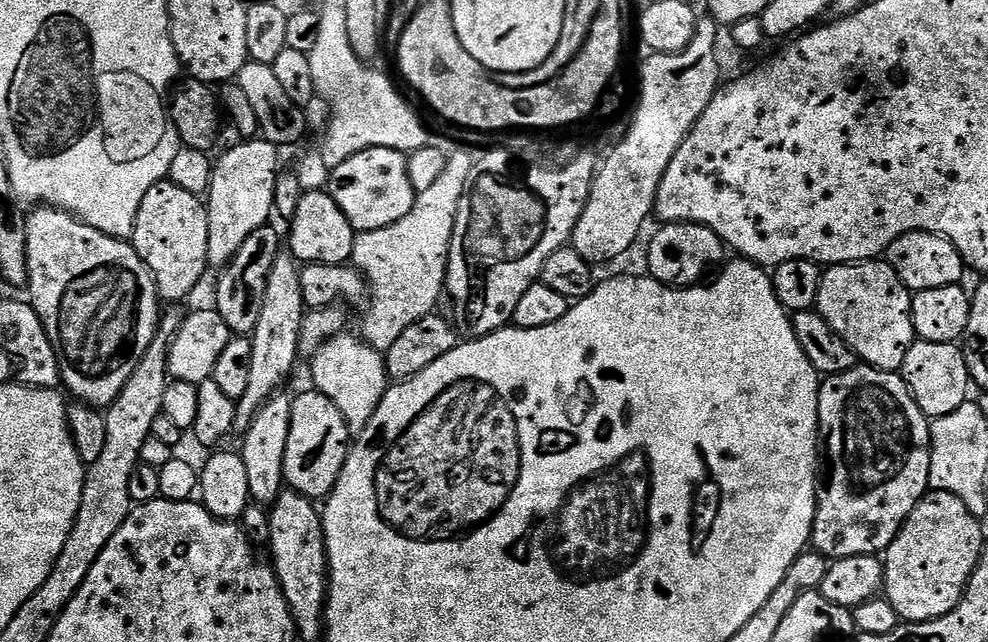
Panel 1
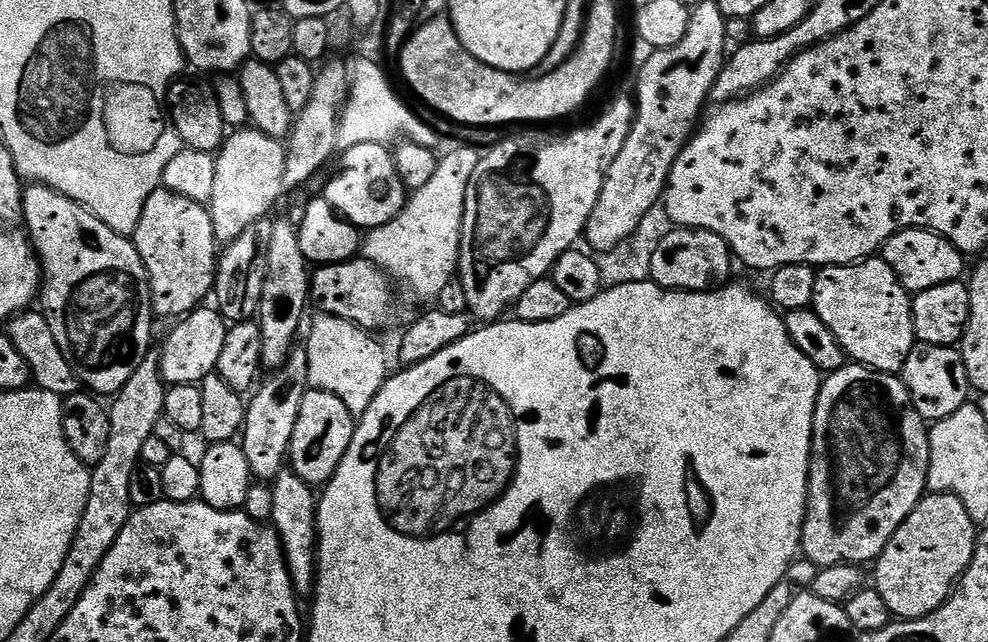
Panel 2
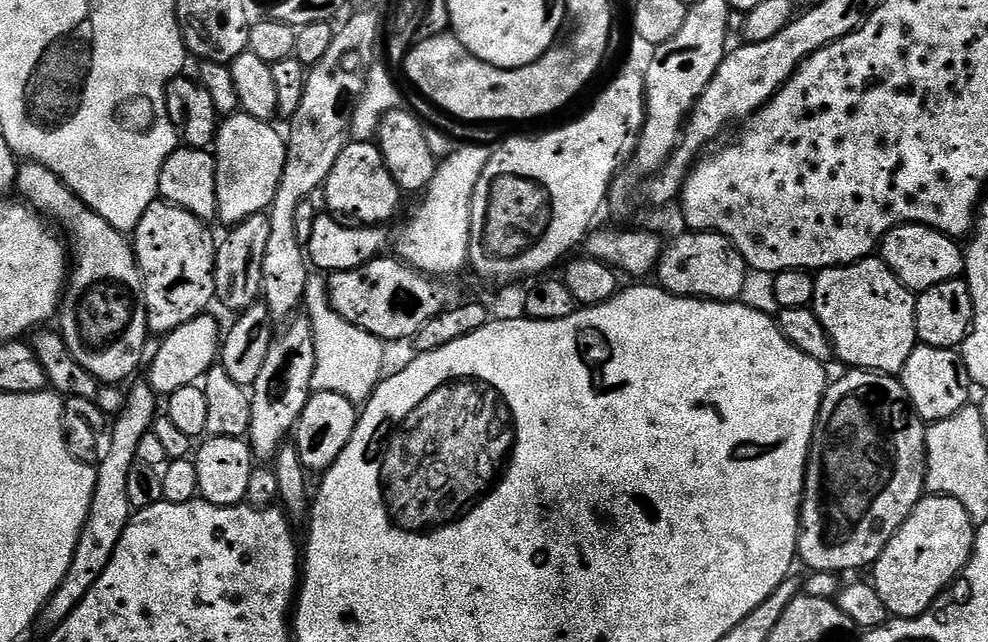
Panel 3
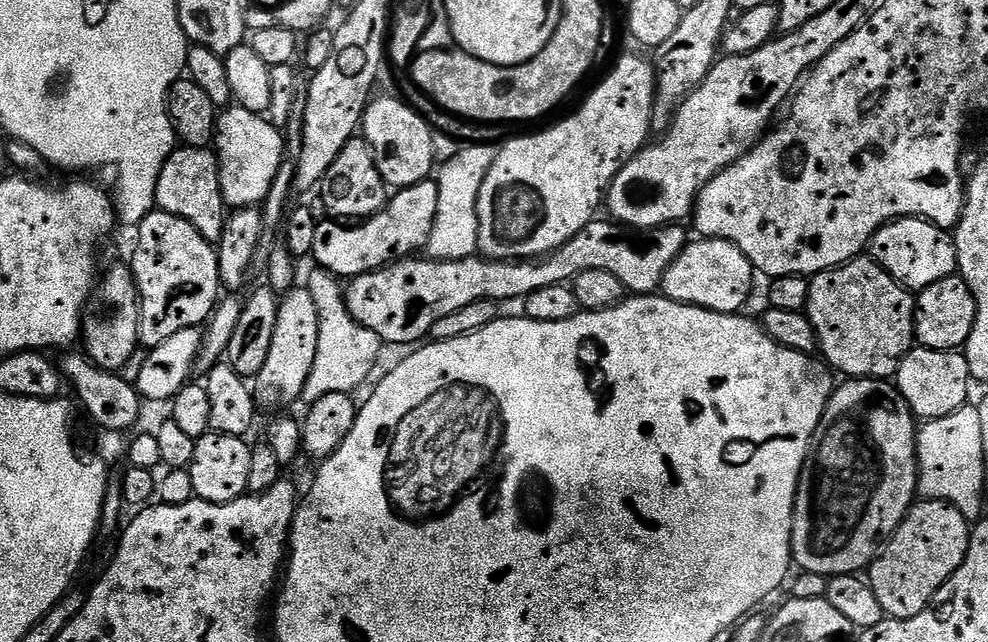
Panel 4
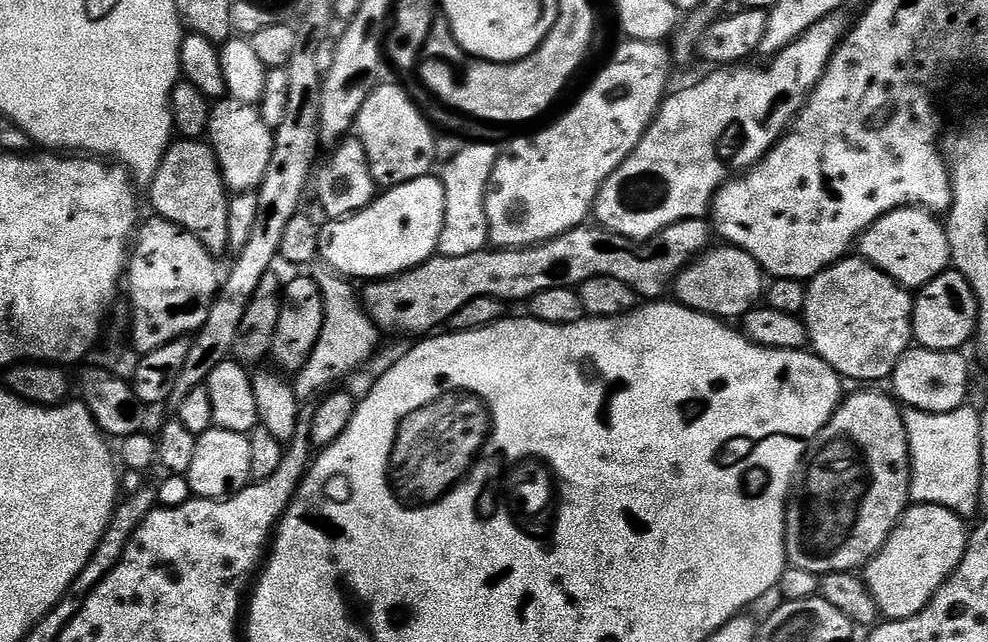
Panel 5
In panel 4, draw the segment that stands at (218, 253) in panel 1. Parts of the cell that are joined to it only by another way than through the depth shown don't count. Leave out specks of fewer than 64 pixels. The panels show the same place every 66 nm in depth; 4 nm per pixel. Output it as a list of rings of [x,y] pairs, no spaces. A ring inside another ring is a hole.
[[[229,106],[217,115],[214,151],[220,164],[222,198],[229,209],[263,205],[278,170],[286,162],[284,148],[286,140],[281,129],[275,128],[268,121],[267,115],[239,106]]]

